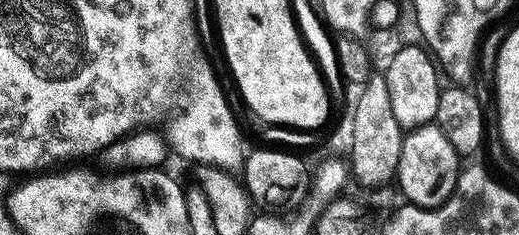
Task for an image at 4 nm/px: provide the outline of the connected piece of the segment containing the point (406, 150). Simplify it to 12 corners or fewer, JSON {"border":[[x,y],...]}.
{"border":[[436,124],[402,139],[396,183],[409,205],[454,195],[460,155]]}

